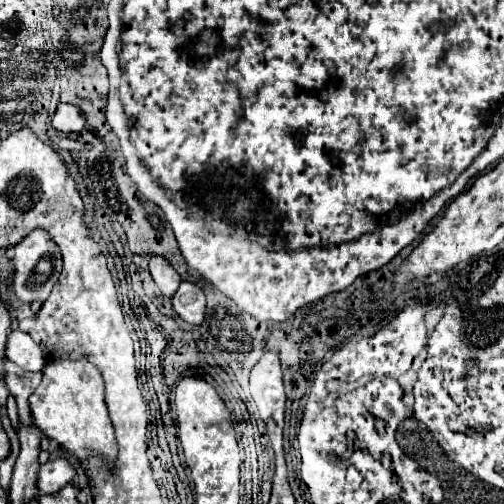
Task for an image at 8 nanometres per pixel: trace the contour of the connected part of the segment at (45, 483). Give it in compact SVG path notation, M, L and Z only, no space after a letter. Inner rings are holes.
M65 457L47 461L39 469L39 479L37 479L39 493L57 493L61 487L71 483L73 475L75 475L75 469Z

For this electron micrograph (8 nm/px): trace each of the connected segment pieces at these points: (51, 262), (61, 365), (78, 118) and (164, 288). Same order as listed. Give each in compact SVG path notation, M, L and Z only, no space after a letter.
M33 229L33 233L29 233L23 241L19 241L15 245L13 285L15 285L17 297L25 303L33 303L37 299L45 301L49 297L53 285L59 281L61 265L63 265L63 259L61 259L61 253L57 249L57 243L49 237L49 233L45 233L45 229Z
M49 361L43 367L41 385L29 397L29 405L35 427L49 439L55 439L61 447L75 453L79 461L85 459L87 449L107 457L109 461L117 455L113 425L105 405L103 377L89 361Z
M59 103L53 115L53 127L61 133L77 133L85 127L85 113L77 105Z
M151 255L149 271L151 271L155 283L159 285L161 293L165 297L173 297L173 293L177 291L177 287L181 283L181 275L175 271L175 267L169 263L169 259L163 255Z

